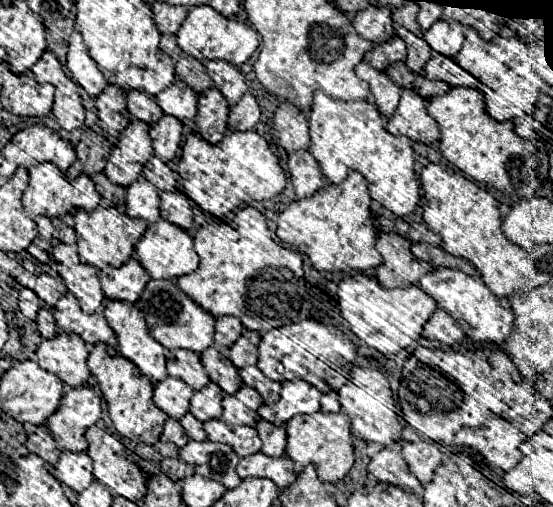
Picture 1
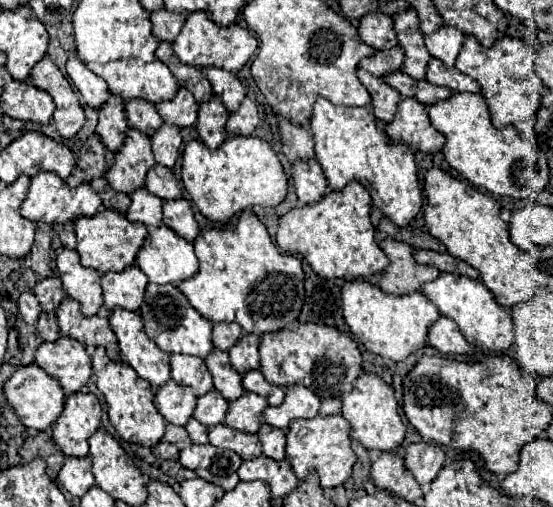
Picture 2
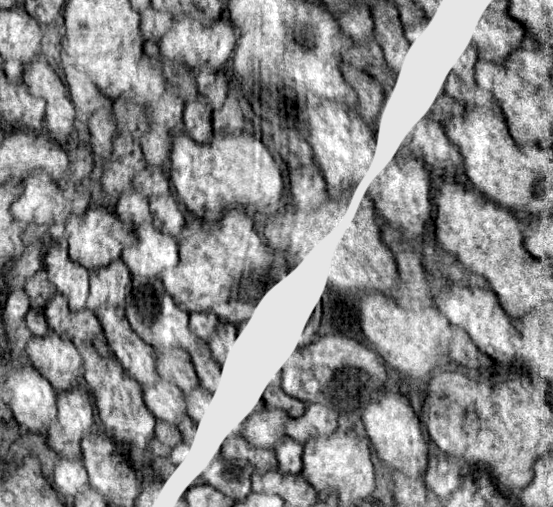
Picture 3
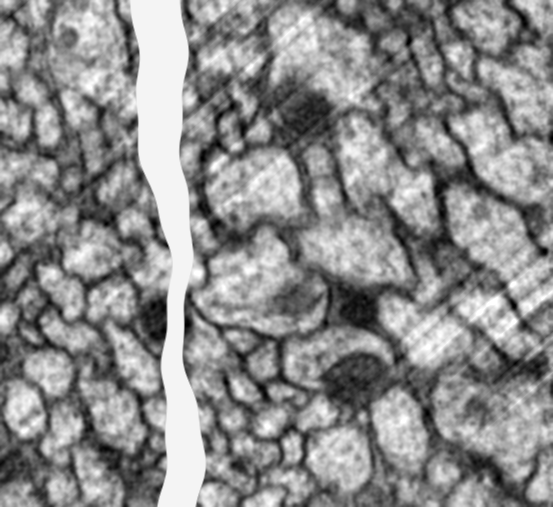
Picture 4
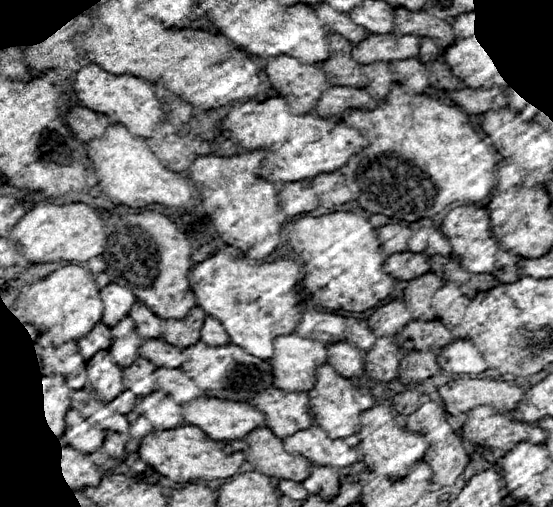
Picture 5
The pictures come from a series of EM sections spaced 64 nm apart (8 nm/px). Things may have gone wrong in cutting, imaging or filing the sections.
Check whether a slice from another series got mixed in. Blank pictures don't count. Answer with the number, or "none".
none

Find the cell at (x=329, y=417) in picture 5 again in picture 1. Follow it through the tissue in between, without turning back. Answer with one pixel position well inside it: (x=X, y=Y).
(x=106, y=238)

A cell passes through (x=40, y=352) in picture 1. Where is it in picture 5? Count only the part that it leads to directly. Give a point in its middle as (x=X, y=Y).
(x=252, y=496)

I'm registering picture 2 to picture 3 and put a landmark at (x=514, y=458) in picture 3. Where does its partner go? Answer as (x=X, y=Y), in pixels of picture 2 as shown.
(x=499, y=449)

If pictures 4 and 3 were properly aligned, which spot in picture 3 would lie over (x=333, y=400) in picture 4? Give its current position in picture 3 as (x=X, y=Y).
(x=329, y=413)

